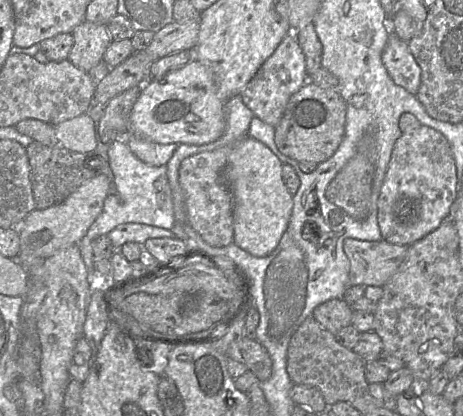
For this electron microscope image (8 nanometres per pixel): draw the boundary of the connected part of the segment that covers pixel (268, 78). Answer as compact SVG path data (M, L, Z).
M293 34L287 35L261 65L242 90L240 97L253 115L275 127L280 122L290 97L307 82L304 54Z

